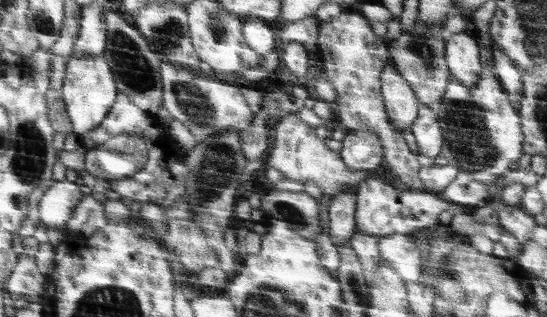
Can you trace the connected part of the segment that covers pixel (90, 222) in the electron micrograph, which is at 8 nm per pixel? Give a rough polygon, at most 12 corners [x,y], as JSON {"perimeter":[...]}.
{"perimeter":[[90,194],[65,226],[91,238],[111,222]]}

